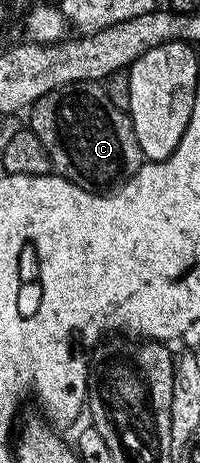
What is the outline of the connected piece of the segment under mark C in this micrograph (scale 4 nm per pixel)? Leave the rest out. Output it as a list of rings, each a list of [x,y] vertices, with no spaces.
[[[97,82],[51,90],[28,109],[27,128],[43,142],[56,175],[64,176],[78,188],[108,194],[128,184],[141,168],[143,157],[128,111],[102,96],[102,85]]]

